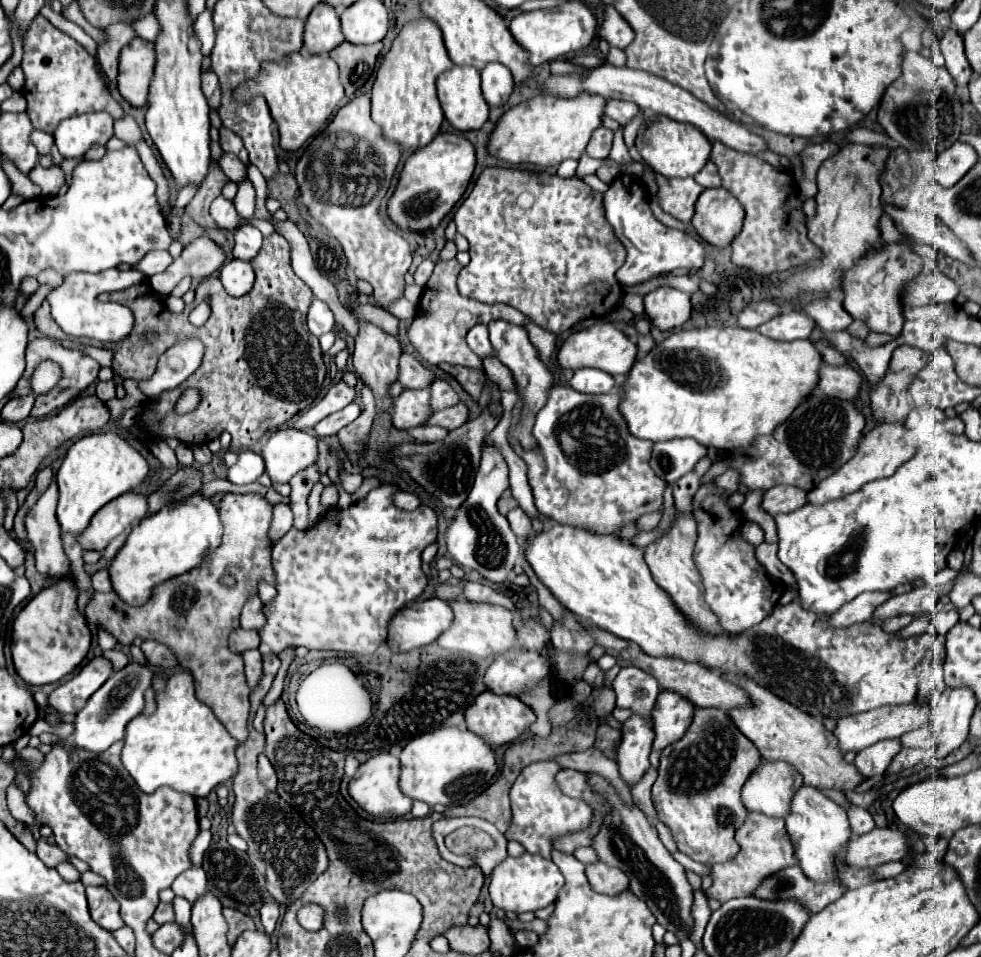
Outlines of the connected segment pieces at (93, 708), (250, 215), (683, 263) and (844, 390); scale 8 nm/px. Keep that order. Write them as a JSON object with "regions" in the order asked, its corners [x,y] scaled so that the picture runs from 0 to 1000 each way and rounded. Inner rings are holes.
{"regions":[[[[133,692],[128,698],[116,702],[96,725],[90,729],[88,738],[75,750],[75,765],[63,773],[61,777],[69,784],[90,784],[90,786],[104,786],[110,784],[116,775],[126,771],[128,757],[139,750],[147,740],[147,721],[151,719],[155,708],[155,700],[151,696],[143,696]]],[[[257,190],[243,192],[243,203],[239,205],[236,211],[241,215],[241,222],[249,230],[259,230],[261,228],[261,203],[259,203],[259,196],[257,196]]],[[[632,182],[616,205],[618,230],[624,236],[628,249],[638,259],[638,274],[628,284],[632,297],[648,299],[671,286],[679,286],[691,280],[714,282],[718,278],[718,257],[705,247],[697,247],[693,240],[683,240],[671,232],[661,213],[661,196],[656,190],[648,190],[642,182]]],[[[838,380],[836,397],[834,397],[832,405],[844,414],[850,414],[850,416],[873,418],[877,401],[879,401],[877,391],[873,387],[869,387],[864,380],[858,380],[858,382]]]]}

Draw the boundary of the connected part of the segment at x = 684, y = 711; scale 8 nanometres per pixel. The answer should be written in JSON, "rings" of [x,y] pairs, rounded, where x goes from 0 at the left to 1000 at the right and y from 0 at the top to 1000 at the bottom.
{"rings":[[[673,721],[669,729],[669,738],[665,742],[667,754],[667,784],[675,786],[679,780],[691,775],[705,757],[707,738],[693,725],[683,725],[681,721]]]}

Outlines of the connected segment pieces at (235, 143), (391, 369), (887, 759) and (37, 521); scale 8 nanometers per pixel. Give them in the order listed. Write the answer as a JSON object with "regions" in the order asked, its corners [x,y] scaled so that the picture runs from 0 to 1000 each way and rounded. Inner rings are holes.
{"regions":[[[[224,134],[224,153],[226,153],[226,157],[228,157],[230,161],[239,161],[239,163],[243,163],[251,173],[255,171],[255,167],[253,167],[253,159],[251,159],[251,155],[249,155],[245,142],[241,142],[236,136],[232,136],[232,134]]],[[[365,334],[365,351],[363,351],[363,366],[361,366],[361,385],[363,391],[367,393],[369,399],[373,399],[381,414],[383,414],[383,424],[385,426],[398,426],[400,418],[396,414],[396,403],[400,399],[404,399],[404,391],[406,391],[406,374],[408,374],[410,366],[408,366],[408,357],[404,355],[404,351],[391,347],[387,341],[381,341],[373,334]]],[[[915,771],[897,773],[897,775],[877,784],[871,792],[871,800],[881,813],[897,811],[897,809],[901,809],[901,805],[909,796],[909,792],[917,786],[917,782],[919,782],[919,777]]],[[[53,504],[27,537],[27,556],[37,579],[37,594],[39,598],[51,602],[63,602],[69,594],[69,583],[63,575],[61,550],[57,543],[57,525],[59,508]]]]}

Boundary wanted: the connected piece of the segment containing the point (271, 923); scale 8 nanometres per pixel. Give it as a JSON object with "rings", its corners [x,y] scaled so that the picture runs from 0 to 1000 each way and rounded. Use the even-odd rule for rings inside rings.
{"rings":[[[273,940],[273,943],[267,945],[267,949],[265,949],[265,961],[267,961],[267,968],[271,970],[273,976],[277,976],[277,972],[281,970],[283,957],[285,957],[285,947],[283,947],[281,940]]]}

